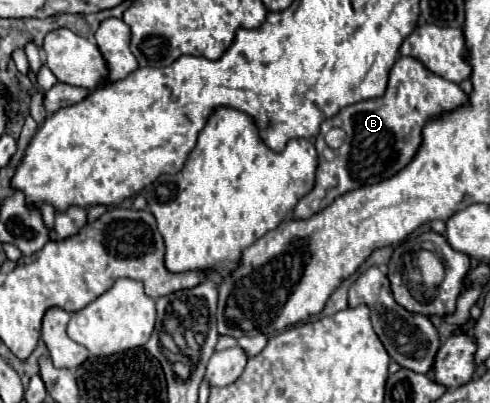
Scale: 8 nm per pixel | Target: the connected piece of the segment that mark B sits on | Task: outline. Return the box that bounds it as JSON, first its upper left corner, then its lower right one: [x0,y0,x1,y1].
[295,57,469,219]

